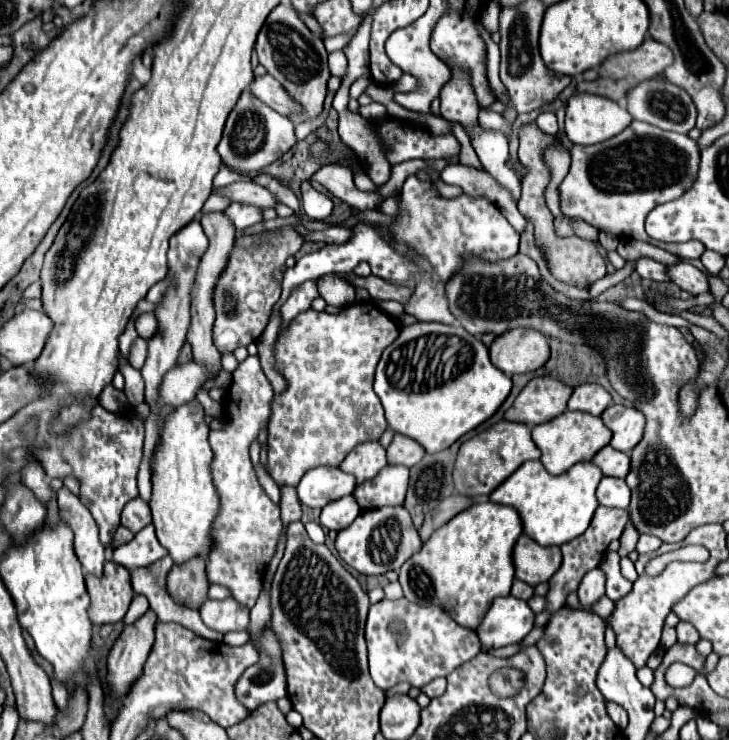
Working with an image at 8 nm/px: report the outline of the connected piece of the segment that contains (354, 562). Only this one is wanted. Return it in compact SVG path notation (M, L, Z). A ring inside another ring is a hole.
M379 507L363 511L349 527L339 531L335 539L339 557L363 575L383 575L387 571L397 571L411 555L421 551L421 547L423 541L405 507Z

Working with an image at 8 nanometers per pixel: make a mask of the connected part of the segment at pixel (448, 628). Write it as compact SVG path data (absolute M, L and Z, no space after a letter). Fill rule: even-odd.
M383 599L369 609L365 639L369 649L369 673L383 691L407 681L421 689L435 677L447 677L459 665L467 663L481 651L481 641L473 629L457 625L449 613L437 605L421 607L407 599Z

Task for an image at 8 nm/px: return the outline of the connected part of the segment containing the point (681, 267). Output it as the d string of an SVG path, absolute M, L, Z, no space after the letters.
M677 261L675 265L669 265L667 275L675 285L679 285L683 291L687 291L691 295L699 295L703 291L709 291L707 275L687 261Z

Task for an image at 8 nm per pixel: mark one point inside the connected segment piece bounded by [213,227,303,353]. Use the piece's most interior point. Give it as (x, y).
(246, 292)

